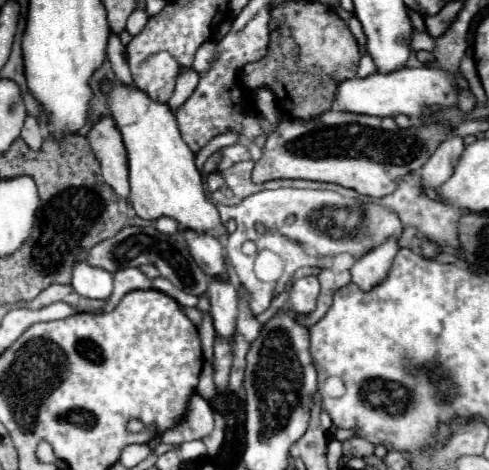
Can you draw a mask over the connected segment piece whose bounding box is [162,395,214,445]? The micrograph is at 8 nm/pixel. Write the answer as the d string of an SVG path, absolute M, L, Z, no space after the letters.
M194 395L190 401L190 413L188 419L178 425L176 429L170 429L162 435L162 443L166 445L182 445L186 441L196 441L204 439L212 433L214 429L214 417L210 403L204 401L200 395Z

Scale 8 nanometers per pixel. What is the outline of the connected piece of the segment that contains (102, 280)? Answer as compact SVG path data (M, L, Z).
M78 263L72 269L72 287L88 299L108 299L112 295L112 275L104 269L94 269L88 263Z

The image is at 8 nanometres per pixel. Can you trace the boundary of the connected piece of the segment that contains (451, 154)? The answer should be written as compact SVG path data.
M450 137L446 145L440 145L434 157L430 157L430 161L420 171L422 177L420 191L424 193L426 189L438 189L440 185L444 185L452 177L454 167L460 161L462 153L464 153L464 143L460 137Z

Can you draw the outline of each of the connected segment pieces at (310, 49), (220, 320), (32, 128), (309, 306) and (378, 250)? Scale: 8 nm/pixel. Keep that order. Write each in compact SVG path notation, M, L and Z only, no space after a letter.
M320 1L278 3L272 7L268 55L242 69L242 83L252 91L268 87L280 111L288 111L292 119L310 121L332 107L342 81L356 77L360 57L356 37L332 7Z
M210 281L208 297L212 303L210 315L214 321L216 335L226 339L228 343L234 341L236 333L236 319L238 319L238 293L230 281Z
M26 117L26 123L24 123L24 129L22 129L22 135L24 143L32 149L32 151L40 151L42 147L42 129L40 129L40 123L34 119L34 117Z
M302 277L294 281L288 305L294 313L312 313L316 309L316 301L320 295L320 283L318 277Z
M392 235L382 245L368 251L350 267L352 283L358 285L362 291L370 291L380 285L388 277L398 249L398 237Z

